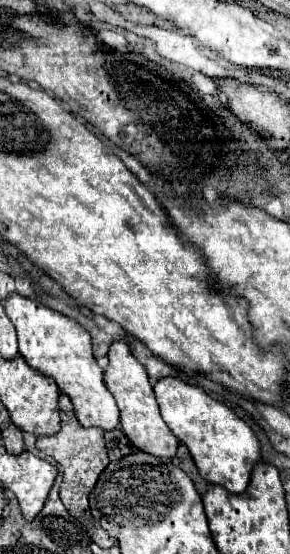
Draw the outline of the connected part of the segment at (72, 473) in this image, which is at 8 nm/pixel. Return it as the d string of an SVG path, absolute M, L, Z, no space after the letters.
M64 393L60 395L58 407L60 407L60 417L62 417L60 433L56 433L52 437L38 437L36 439L36 447L42 453L46 453L52 459L56 459L56 463L64 471L64 481L60 485L60 499L62 499L64 507L68 509L68 513L72 517L76 517L86 529L92 529L94 521L92 521L92 515L90 515L88 497L90 497L90 491L94 489L100 473L108 465L108 455L106 455L106 445L104 445L104 431L96 429L96 427L90 427L90 429L82 427L78 423L78 419L74 417L72 403L70 403L68 395L64 395Z

